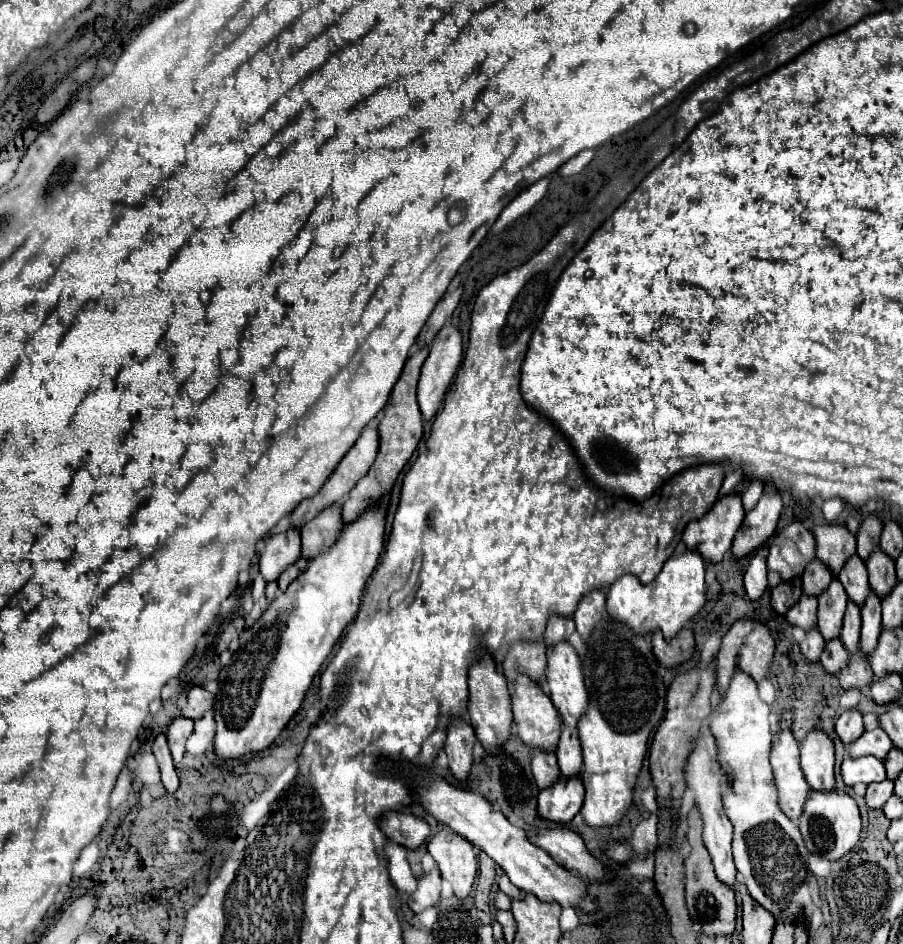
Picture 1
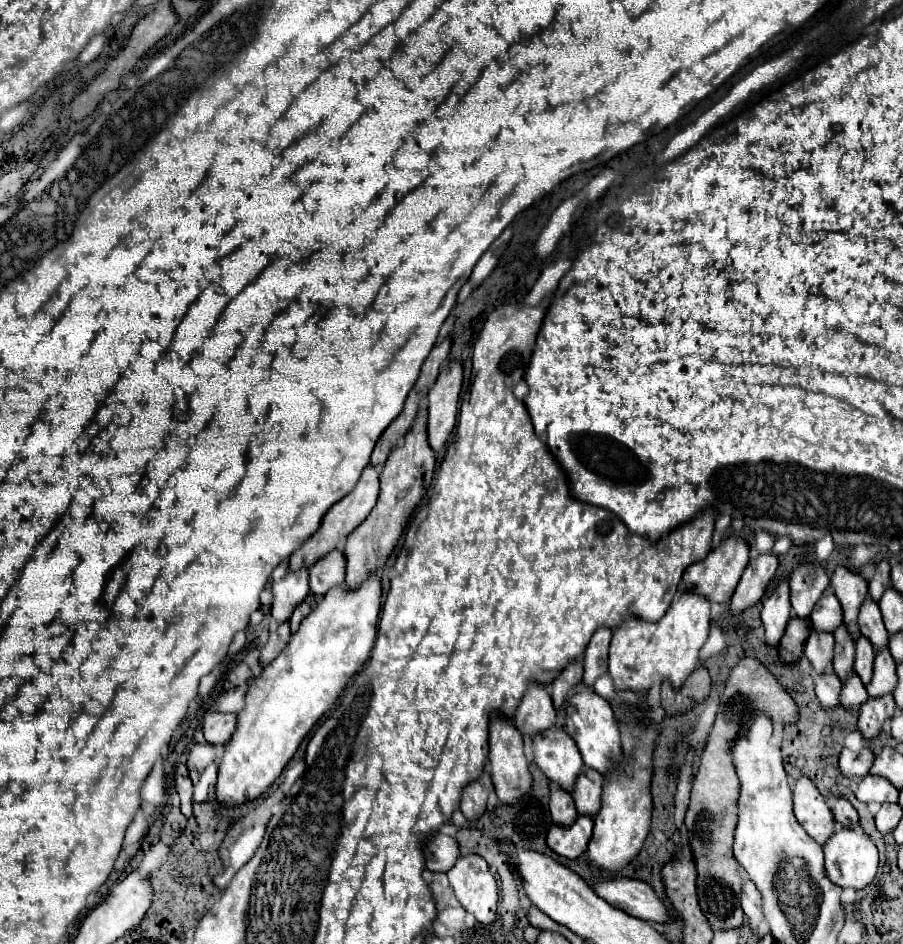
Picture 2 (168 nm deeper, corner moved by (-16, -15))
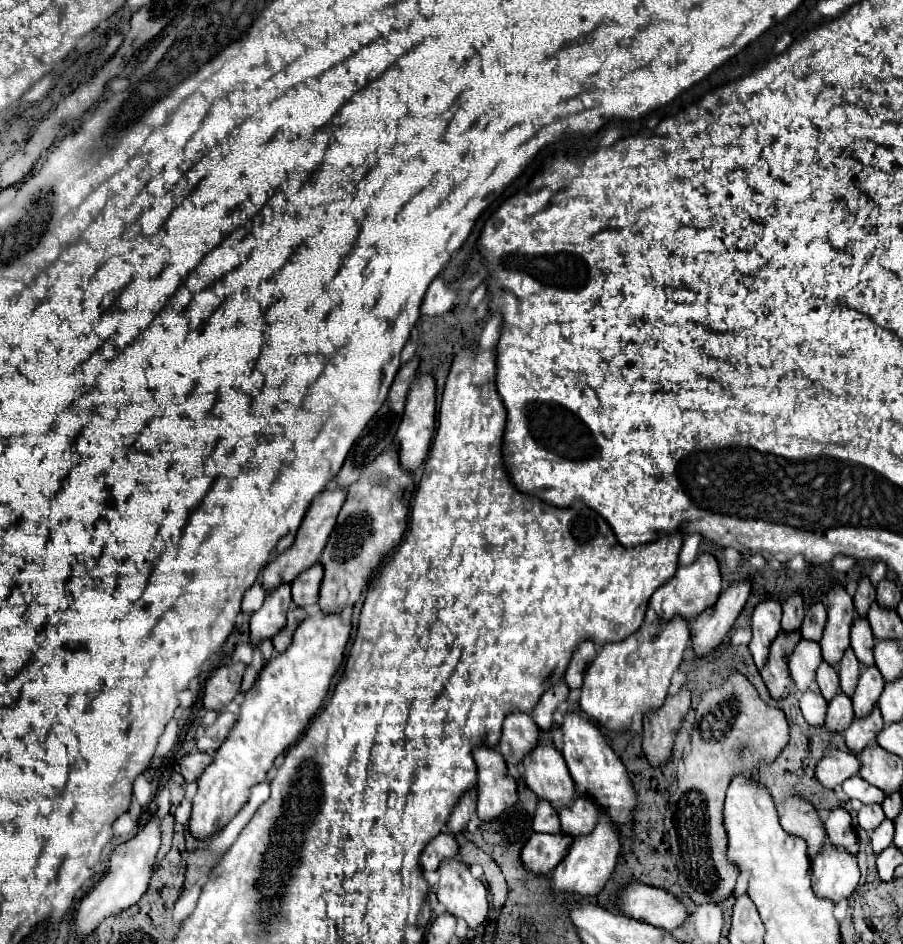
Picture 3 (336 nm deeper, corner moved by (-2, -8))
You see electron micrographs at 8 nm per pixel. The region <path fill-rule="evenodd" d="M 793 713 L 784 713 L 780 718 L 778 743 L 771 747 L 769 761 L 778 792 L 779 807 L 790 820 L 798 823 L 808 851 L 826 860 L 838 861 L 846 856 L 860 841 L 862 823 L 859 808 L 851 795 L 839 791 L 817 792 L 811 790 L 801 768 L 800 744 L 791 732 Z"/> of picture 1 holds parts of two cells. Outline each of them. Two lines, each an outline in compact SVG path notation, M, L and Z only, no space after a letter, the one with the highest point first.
M793 713L780 718L778 743L771 747L769 761L778 792L779 807L790 820L798 823L804 803L810 795L811 786L806 782L801 768L800 744L791 732Z
M811 790L798 821L799 830L808 851L833 862L840 860L855 848L863 832L861 815L856 804L851 795L839 793L839 791Z

